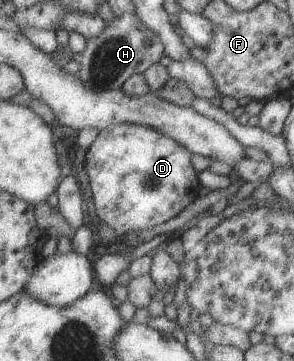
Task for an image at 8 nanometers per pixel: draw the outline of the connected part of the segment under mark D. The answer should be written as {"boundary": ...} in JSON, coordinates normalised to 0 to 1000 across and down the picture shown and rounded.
{"boundary":[[[401,343],[347,360],[293,418],[286,443],[337,607],[412,651],[456,637],[500,637],[609,598],[616,582],[677,548],[687,518],[677,476],[650,454],[650,424],[592,382],[486,346]]]}

